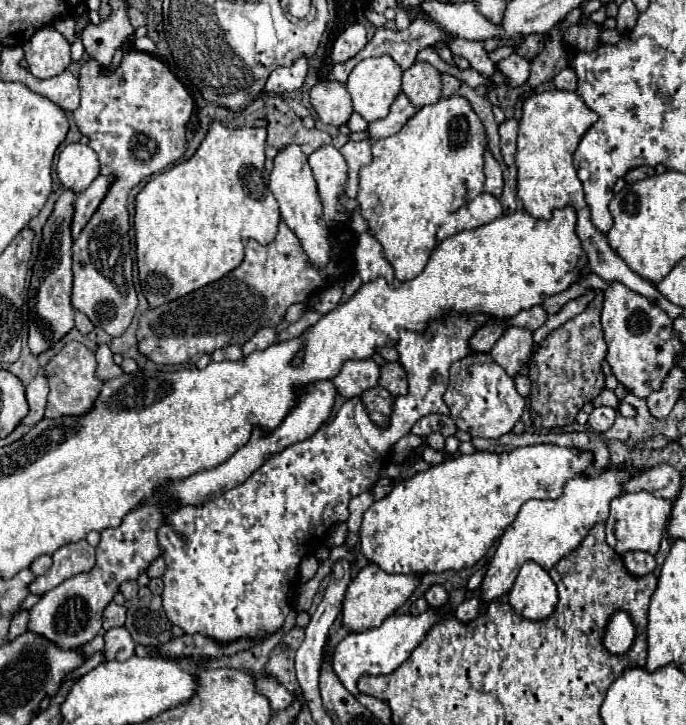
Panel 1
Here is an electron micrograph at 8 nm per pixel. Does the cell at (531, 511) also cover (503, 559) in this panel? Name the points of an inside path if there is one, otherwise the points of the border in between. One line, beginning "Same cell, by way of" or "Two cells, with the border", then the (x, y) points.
Same cell, by way of (503, 554)

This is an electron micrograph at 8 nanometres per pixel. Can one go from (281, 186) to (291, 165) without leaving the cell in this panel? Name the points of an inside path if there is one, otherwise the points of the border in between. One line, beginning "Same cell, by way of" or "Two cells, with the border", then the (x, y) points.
Same cell, by way of (281, 176)

